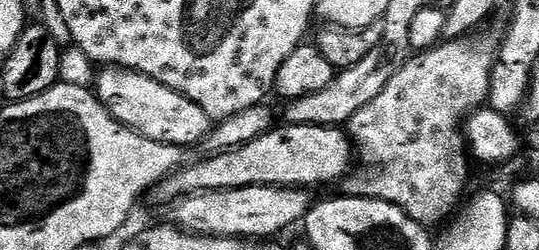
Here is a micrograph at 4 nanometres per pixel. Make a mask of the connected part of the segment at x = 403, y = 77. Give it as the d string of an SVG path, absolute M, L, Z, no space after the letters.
M466 35L458 40L444 40L434 49L409 56L385 84L384 90L353 115L349 122L349 136L357 146L358 156L360 153L365 164L376 165L379 169L363 169L359 174L348 176L341 185L344 194L391 201L424 227L442 226L460 208L459 199L469 177L470 163L462 129L465 118L491 96L491 69L497 56L496 50L487 49L485 42L471 39Z

